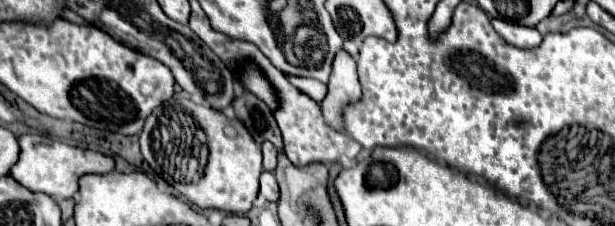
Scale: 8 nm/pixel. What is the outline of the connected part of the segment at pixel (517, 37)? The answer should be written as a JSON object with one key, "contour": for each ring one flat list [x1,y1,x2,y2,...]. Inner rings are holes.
{"contour":[[492,19,492,25,510,45,520,47,520,49,532,49,532,47,540,45,540,41,542,41,542,35,536,29,530,29,530,27,504,23,500,19]]}

